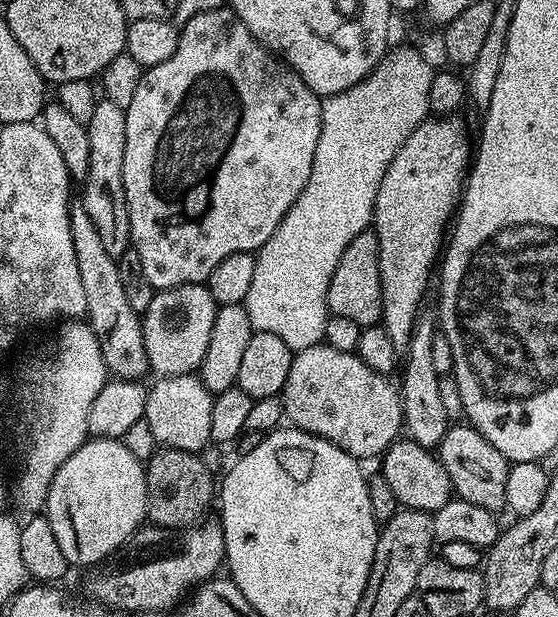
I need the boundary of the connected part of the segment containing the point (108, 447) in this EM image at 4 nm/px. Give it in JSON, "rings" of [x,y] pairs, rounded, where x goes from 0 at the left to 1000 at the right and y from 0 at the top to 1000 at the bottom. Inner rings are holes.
{"rings":[[[161,710],[99,762],[77,835],[91,846],[125,916],[172,917],[215,891],[262,848],[260,752],[217,713]]]}

